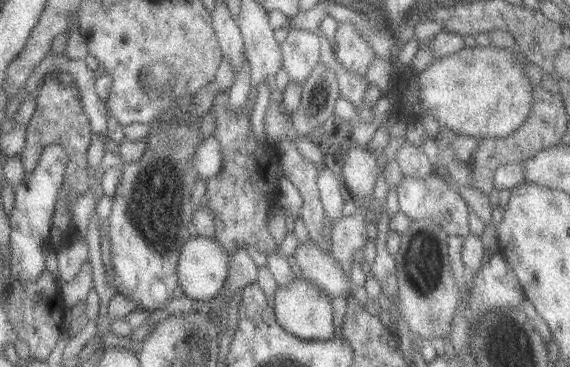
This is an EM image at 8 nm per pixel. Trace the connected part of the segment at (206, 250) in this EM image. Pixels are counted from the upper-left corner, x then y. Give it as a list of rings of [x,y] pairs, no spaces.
[[[190,236],[181,245],[176,264],[177,284],[186,298],[195,305],[213,301],[224,285],[228,256],[229,253],[225,252],[214,238]]]

